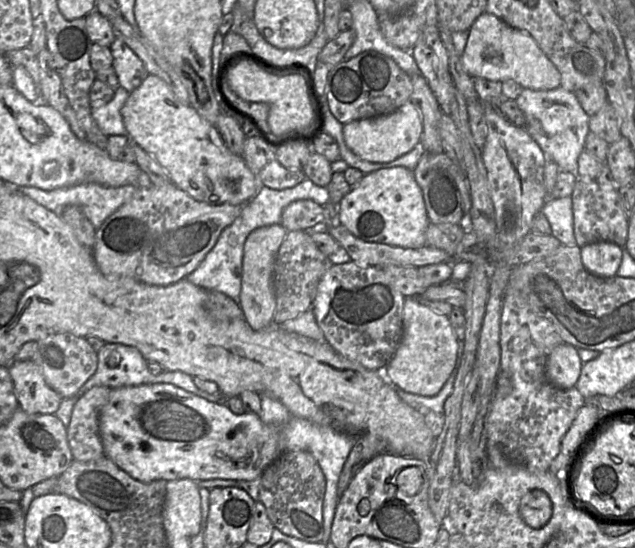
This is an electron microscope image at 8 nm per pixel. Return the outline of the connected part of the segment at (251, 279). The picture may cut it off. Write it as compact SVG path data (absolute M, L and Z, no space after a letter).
M276 223L254 229L245 241L239 306L243 311L244 319L254 330L264 329L274 323L276 310L274 264L287 233L281 223Z

